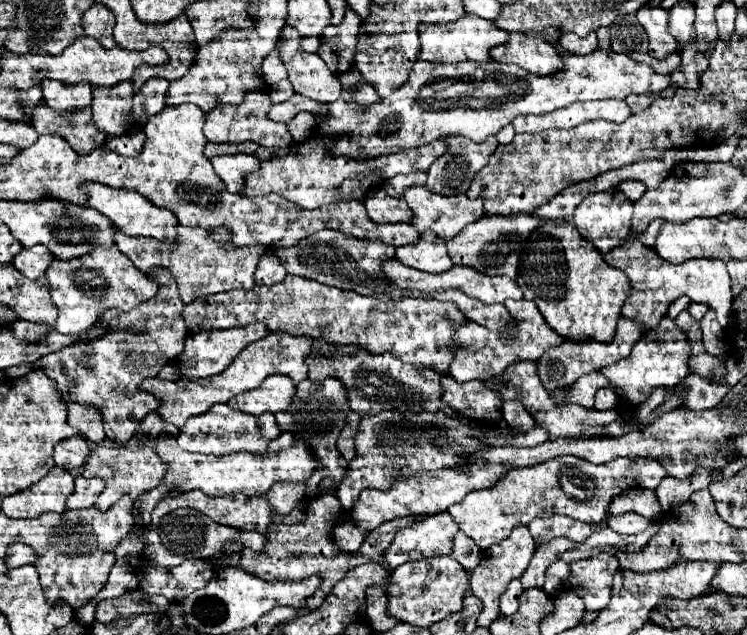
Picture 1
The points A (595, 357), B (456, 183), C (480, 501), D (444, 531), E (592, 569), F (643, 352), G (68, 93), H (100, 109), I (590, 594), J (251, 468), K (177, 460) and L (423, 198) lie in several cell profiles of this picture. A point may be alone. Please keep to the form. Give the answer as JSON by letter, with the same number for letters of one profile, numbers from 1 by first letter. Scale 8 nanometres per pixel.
{"A":1,"B":2,"C":3,"D":4,"E":5,"F":6,"G":7,"H":8,"I":5,"J":9,"K":9,"L":10}

